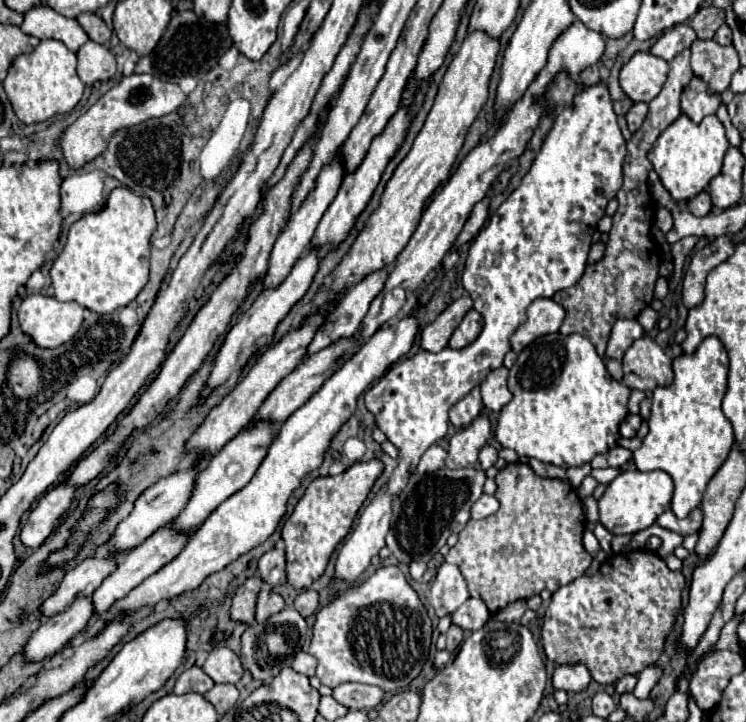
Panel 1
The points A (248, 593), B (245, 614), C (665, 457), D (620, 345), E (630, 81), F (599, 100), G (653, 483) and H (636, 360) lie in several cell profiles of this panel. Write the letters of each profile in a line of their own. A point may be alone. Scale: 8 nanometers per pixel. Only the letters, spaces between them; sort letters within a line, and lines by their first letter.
A B
C
D
E
F
G
H

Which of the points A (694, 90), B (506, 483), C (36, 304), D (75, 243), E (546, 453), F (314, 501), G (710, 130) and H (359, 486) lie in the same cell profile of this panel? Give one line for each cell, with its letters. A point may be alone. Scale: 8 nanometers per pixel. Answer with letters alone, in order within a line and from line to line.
A
B
C
D
E
F H
G

